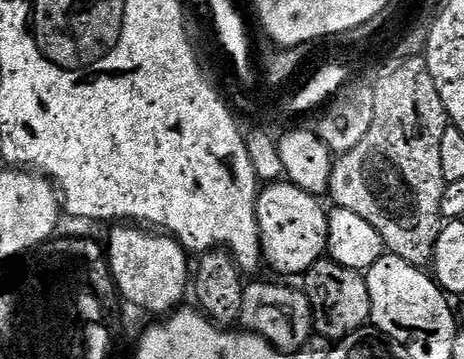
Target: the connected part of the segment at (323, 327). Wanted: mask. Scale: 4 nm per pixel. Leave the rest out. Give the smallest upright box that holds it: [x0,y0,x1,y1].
[302,256,372,340]

